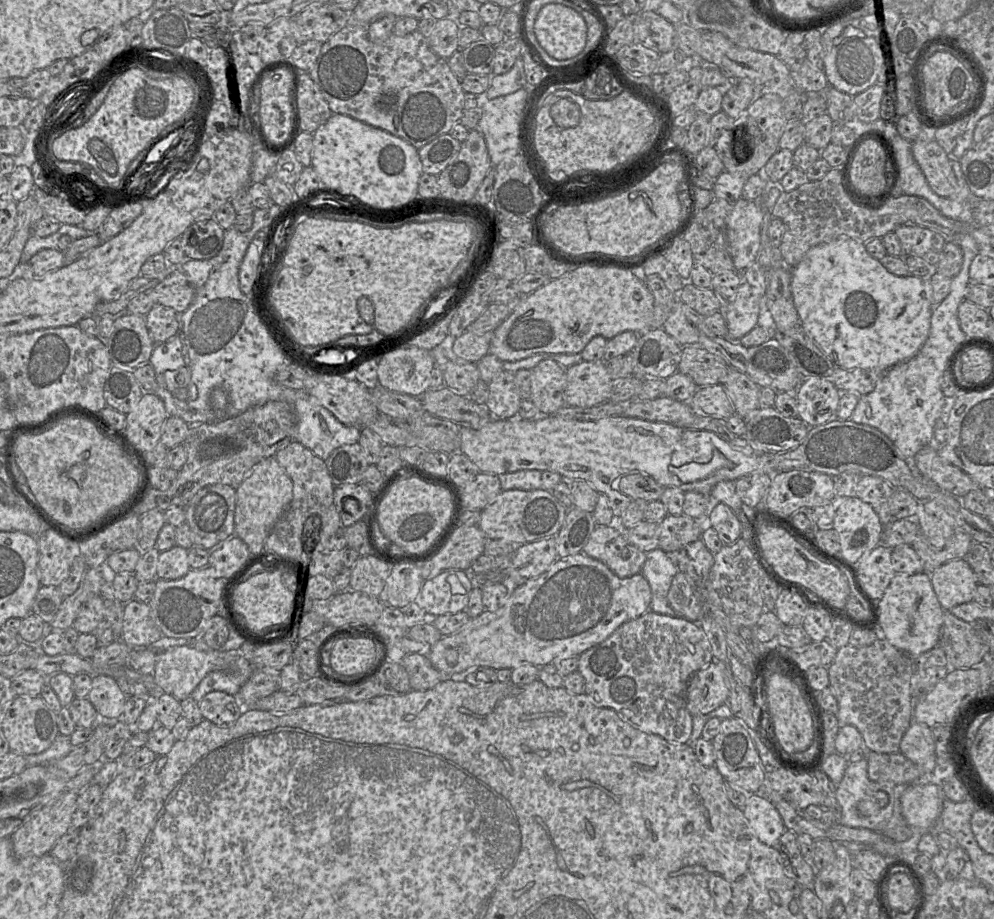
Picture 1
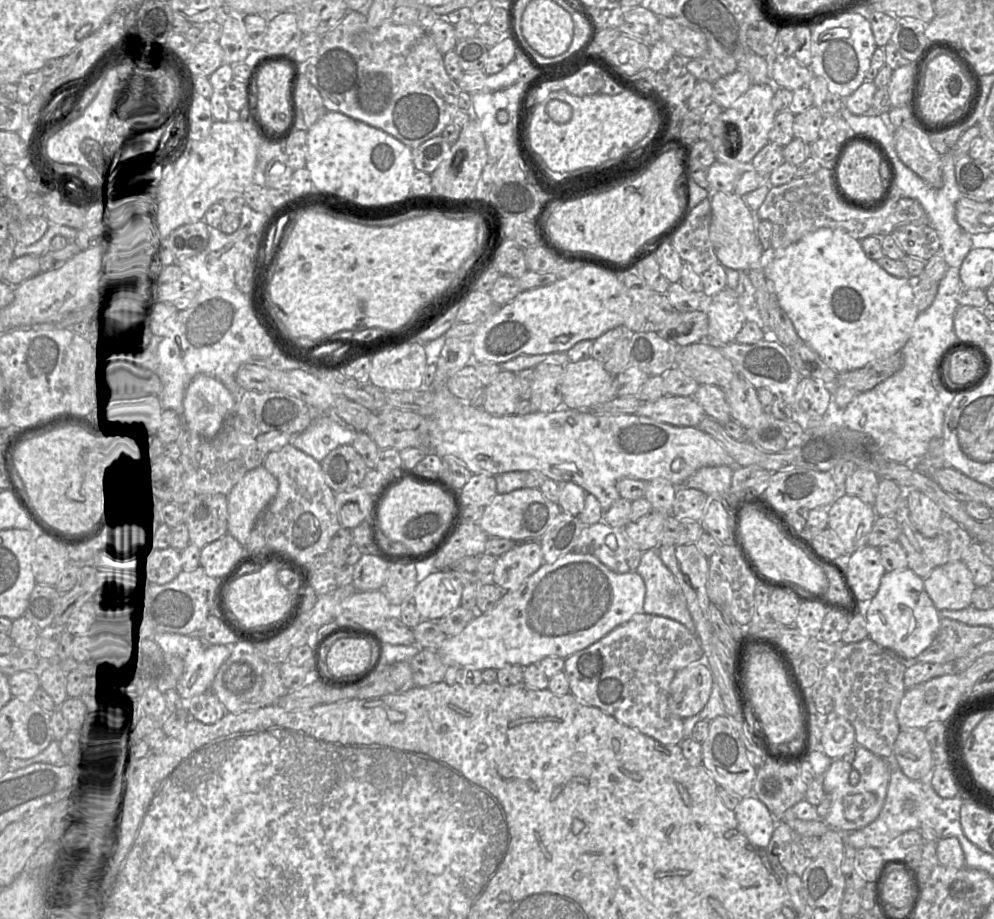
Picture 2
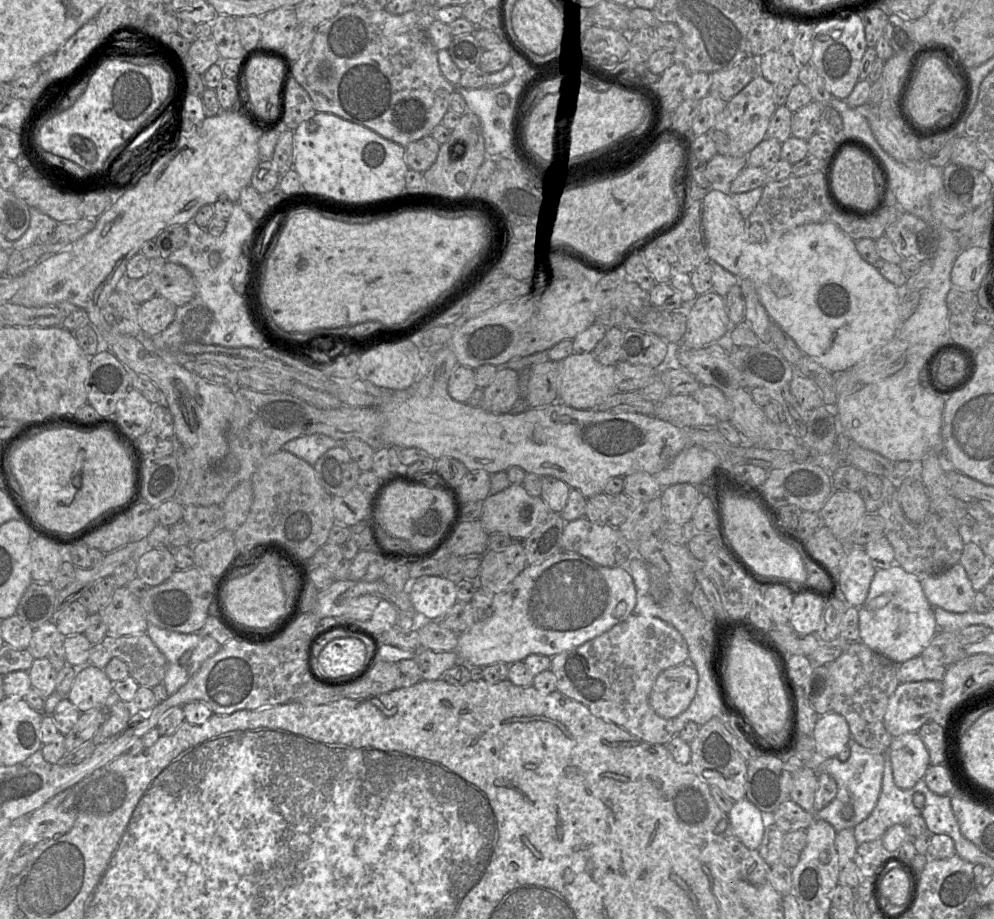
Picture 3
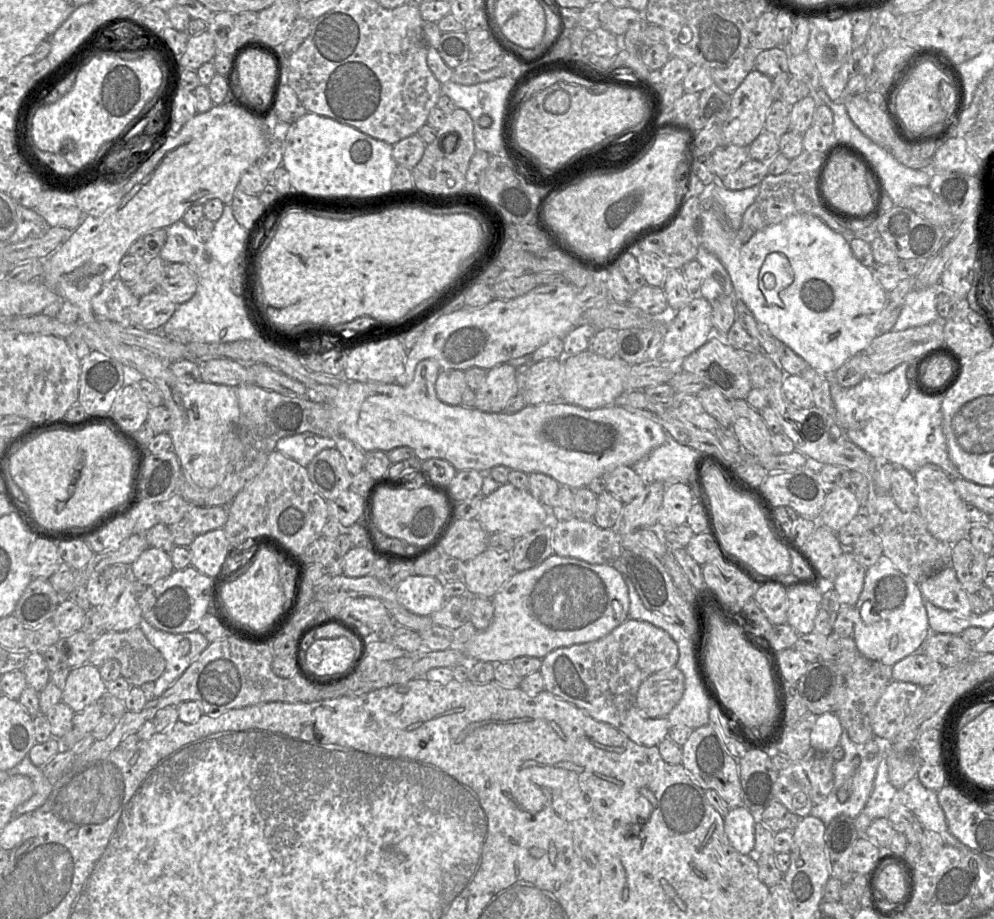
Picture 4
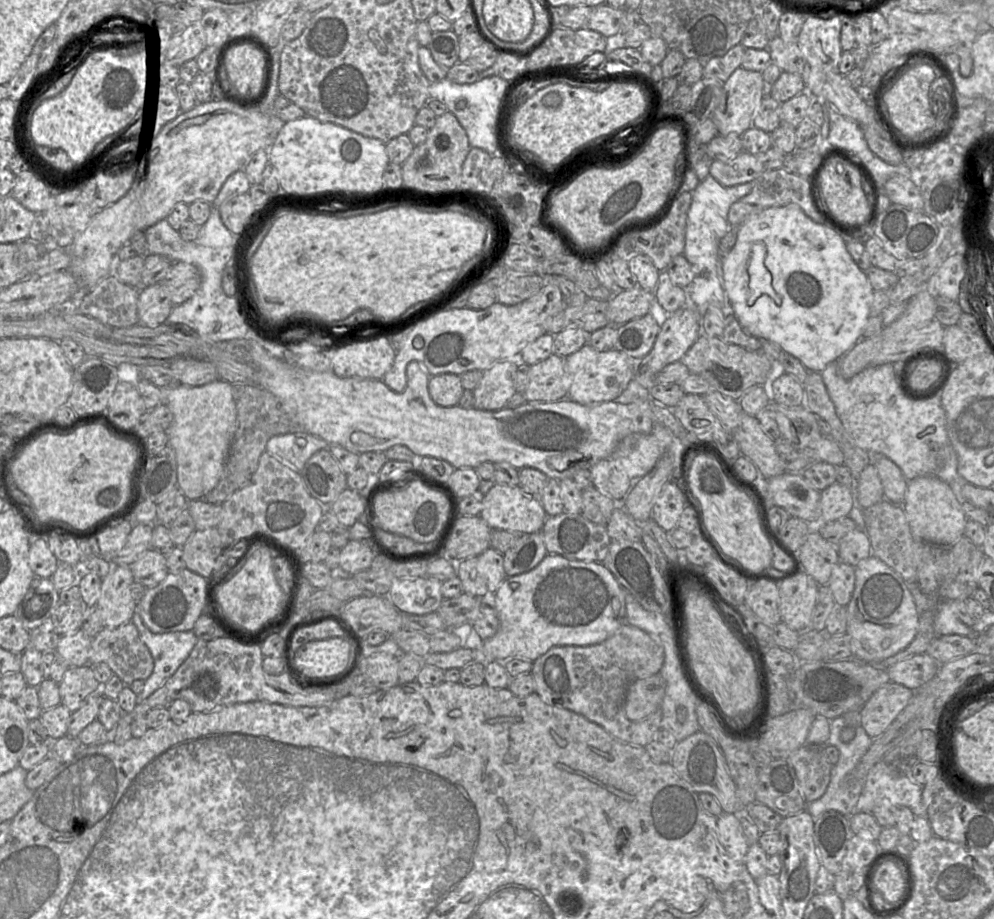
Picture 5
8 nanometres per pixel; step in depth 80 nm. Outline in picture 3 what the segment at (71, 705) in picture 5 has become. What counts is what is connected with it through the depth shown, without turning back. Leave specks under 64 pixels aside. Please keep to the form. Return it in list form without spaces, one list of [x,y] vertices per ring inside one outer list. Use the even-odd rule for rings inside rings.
[[[86,664],[77,670],[66,697],[81,713],[103,709],[108,696],[113,692],[113,684],[102,669]]]

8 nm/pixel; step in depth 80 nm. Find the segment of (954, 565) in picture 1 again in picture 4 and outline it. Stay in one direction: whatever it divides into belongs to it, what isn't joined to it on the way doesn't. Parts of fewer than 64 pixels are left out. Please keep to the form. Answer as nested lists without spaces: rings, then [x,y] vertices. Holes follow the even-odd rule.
[[[951,565],[922,581],[919,587],[924,600],[935,606],[964,616],[972,614],[969,594],[958,581]]]

